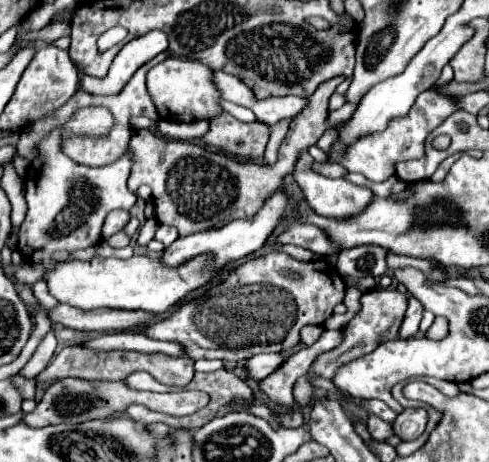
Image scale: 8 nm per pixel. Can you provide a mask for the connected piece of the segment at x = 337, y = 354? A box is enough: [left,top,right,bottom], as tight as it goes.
[293,289,407,409]

